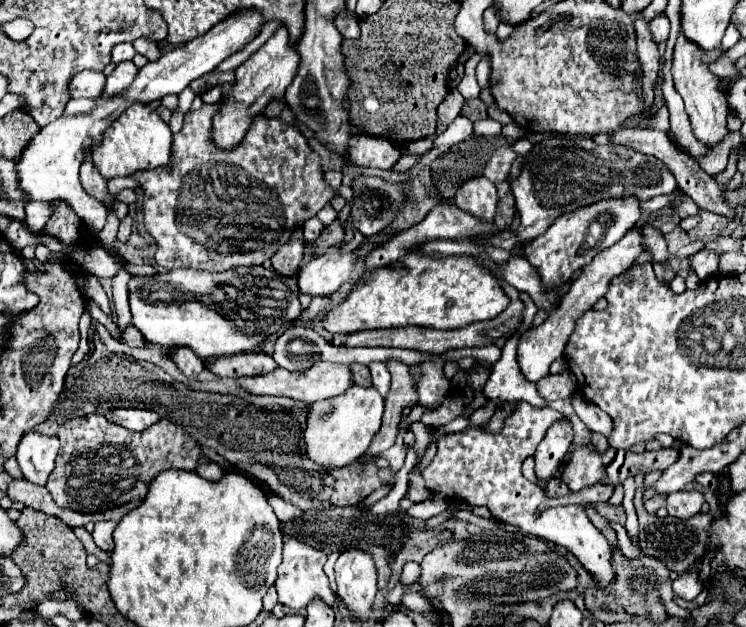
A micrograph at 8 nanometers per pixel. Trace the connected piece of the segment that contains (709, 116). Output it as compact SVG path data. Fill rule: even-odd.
M684 36L678 38L674 46L674 64L672 64L672 74L674 74L674 86L684 98L686 104L686 114L692 124L694 136L706 146L706 148L716 148L728 134L726 128L726 116L728 116L728 104L726 96L720 94L718 90L718 78L708 70L706 64L700 62L702 50L696 44L690 44Z

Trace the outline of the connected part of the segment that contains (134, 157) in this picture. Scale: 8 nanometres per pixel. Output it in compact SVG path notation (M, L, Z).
M132 104L120 120L114 120L104 134L100 148L92 152L92 162L104 180L112 180L116 176L132 176L140 170L168 166L170 162L170 146L172 146L172 132L168 124L144 104Z

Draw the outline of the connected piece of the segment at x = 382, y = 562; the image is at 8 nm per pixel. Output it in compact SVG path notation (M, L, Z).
M342 506L342 508L326 508L326 510L304 510L300 518L280 522L280 530L284 538L296 538L312 548L320 548L322 552L344 552L348 548L358 548L368 554L378 564L380 580L378 580L378 590L384 590L386 580L390 578L390 560L404 548L404 538L406 538L406 522L402 520L402 510L396 510L388 516L374 516L368 508L360 506Z

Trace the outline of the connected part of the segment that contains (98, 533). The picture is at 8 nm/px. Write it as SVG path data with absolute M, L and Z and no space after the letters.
M98 522L94 526L94 532L92 532L92 538L96 542L96 546L104 552L112 552L114 548L114 540L112 540L112 532L116 528L116 522Z

